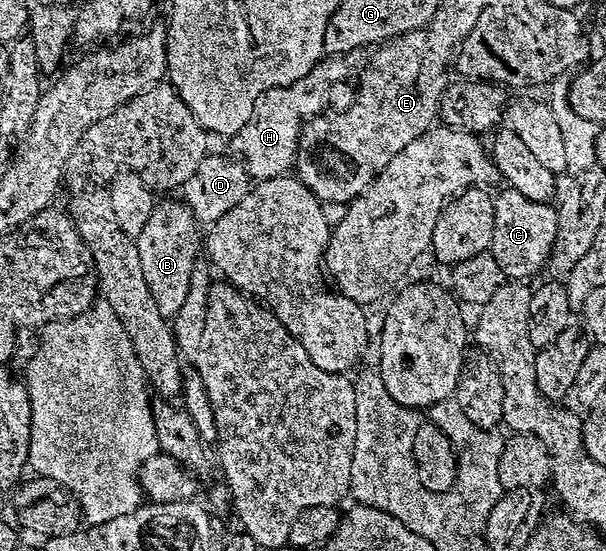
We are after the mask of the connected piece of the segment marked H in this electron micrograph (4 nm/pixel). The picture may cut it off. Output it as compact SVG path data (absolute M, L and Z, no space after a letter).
M324 58L316 64L302 78L298 78L293 84L287 84L281 88L271 88L266 90L264 95L256 102L256 109L252 112L251 118L230 138L232 144L231 151L239 159L244 161L244 169L253 181L273 180L279 176L291 173L296 163L296 151L300 141L300 131L305 123L312 119L321 111L320 108L320 88L328 88L331 84L336 84L348 72L347 59L344 58Z

